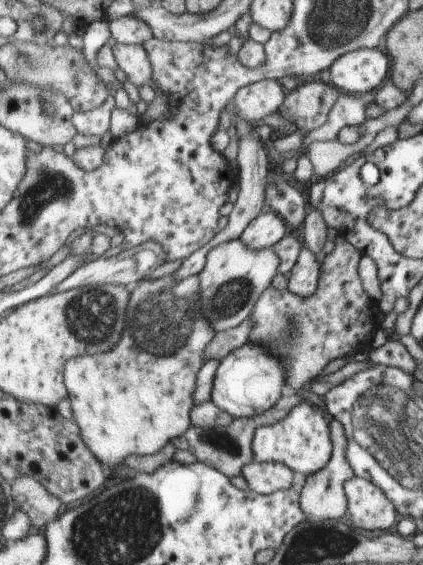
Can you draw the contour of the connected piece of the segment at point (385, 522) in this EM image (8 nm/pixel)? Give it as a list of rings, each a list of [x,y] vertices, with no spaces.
[[[353,477],[344,484],[347,494],[347,514],[359,530],[389,530],[397,522],[396,505],[383,489],[377,488],[371,480]]]

